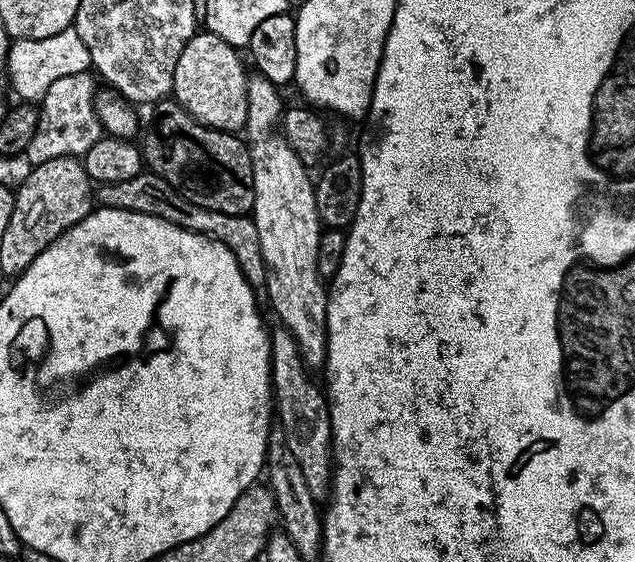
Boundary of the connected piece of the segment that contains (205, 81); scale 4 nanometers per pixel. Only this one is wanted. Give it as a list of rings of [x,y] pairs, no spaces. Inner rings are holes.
[[[197,32],[182,48],[178,64],[174,64],[171,97],[196,122],[215,130],[240,132],[248,121],[248,79],[240,63],[237,47],[217,34]]]

